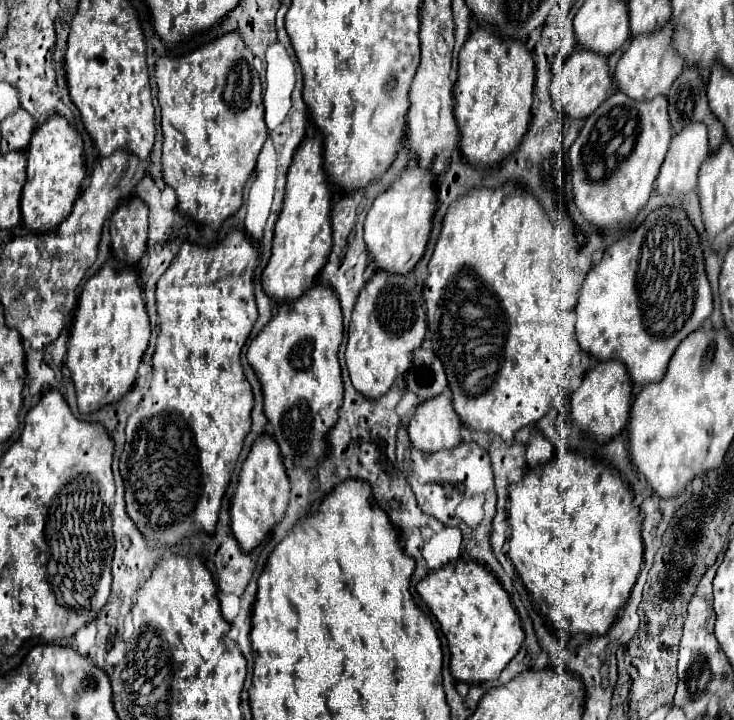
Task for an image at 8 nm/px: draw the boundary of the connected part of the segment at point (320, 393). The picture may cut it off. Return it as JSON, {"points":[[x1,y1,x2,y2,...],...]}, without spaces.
{"points":[[316,283,296,301,284,301,278,305,276,315,270,323,252,339,248,347,248,361,254,367,264,395,264,413,274,427,274,439,280,445,284,459,294,465,302,465,312,469,322,453,326,453,324,437,328,429,338,419,338,409,342,405,342,377,338,363,338,347,342,343,342,309,338,303,338,295,330,285]]}

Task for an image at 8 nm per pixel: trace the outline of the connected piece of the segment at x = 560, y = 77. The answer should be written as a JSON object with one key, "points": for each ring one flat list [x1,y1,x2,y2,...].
{"points":[[576,49,562,65,560,73,552,77,552,99,558,113,568,119,586,119,590,117,600,103,610,95,612,79,608,71,608,57,594,53,590,49]]}

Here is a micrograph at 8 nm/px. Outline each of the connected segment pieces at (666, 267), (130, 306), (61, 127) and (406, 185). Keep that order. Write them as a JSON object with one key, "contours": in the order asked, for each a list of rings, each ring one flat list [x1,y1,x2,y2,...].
{"contours":[[[664,205,654,209,632,233,628,231,612,243,600,263,588,271,576,305,576,339,582,351,598,359,622,361,634,385,648,385,664,377,678,343,700,329,712,309,712,289,704,271,700,237,680,205]],[[104,265,82,287,66,353,66,367,72,373,82,413,92,413,106,403,118,401,136,379,138,363,150,339,146,303,138,281,136,267,118,271]],[[54,115,46,123,42,123,26,151,28,157,28,181,22,189,22,225,34,233,46,233,56,229,72,211,72,205,80,197,82,181,86,177,84,159,82,159,84,141,80,133,70,127,66,117]],[[418,163,404,167,394,183,374,199,374,205,364,221,364,241,370,251,370,259,378,269,390,269,390,273,408,273,424,255,426,243,432,233,432,219,438,209,436,185,432,173]]]}

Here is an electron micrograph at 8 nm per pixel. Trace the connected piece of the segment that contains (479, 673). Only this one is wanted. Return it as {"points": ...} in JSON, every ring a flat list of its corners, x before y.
{"points":[[458,559,438,571,430,571,416,591,438,619,450,649,450,673,456,681,482,683,500,677,502,669,518,653,524,629,508,593,500,581,482,565]]}

